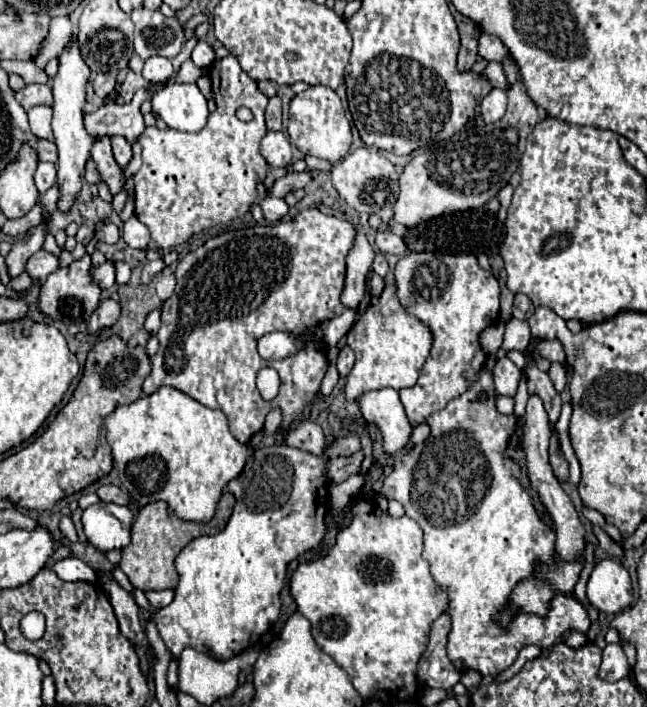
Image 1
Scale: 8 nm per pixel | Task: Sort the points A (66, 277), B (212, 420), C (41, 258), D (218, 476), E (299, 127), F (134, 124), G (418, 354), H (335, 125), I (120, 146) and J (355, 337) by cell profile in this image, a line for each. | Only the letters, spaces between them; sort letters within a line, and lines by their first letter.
A
B D
C
E H
F
G J
I

